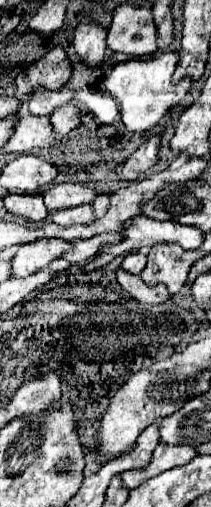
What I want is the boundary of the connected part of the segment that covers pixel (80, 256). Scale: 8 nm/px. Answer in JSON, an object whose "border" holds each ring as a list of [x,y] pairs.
{"border":[[[118,232],[100,234],[100,236],[94,236],[94,238],[88,238],[88,240],[70,240],[68,244],[72,246],[72,250],[68,250],[68,252],[62,256],[62,260],[68,260],[70,264],[84,262],[84,260],[92,258],[102,244],[114,244],[114,242],[118,242],[118,240],[120,240],[120,234],[118,234]]]}

